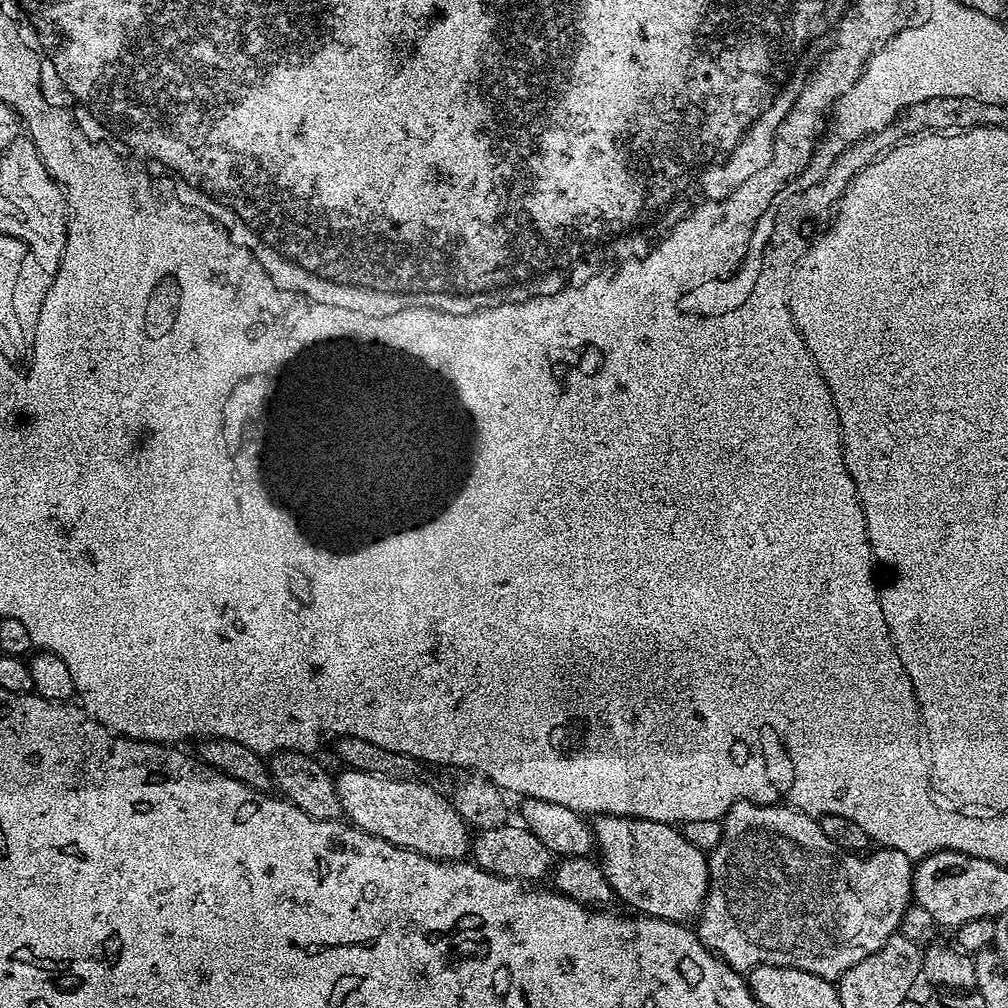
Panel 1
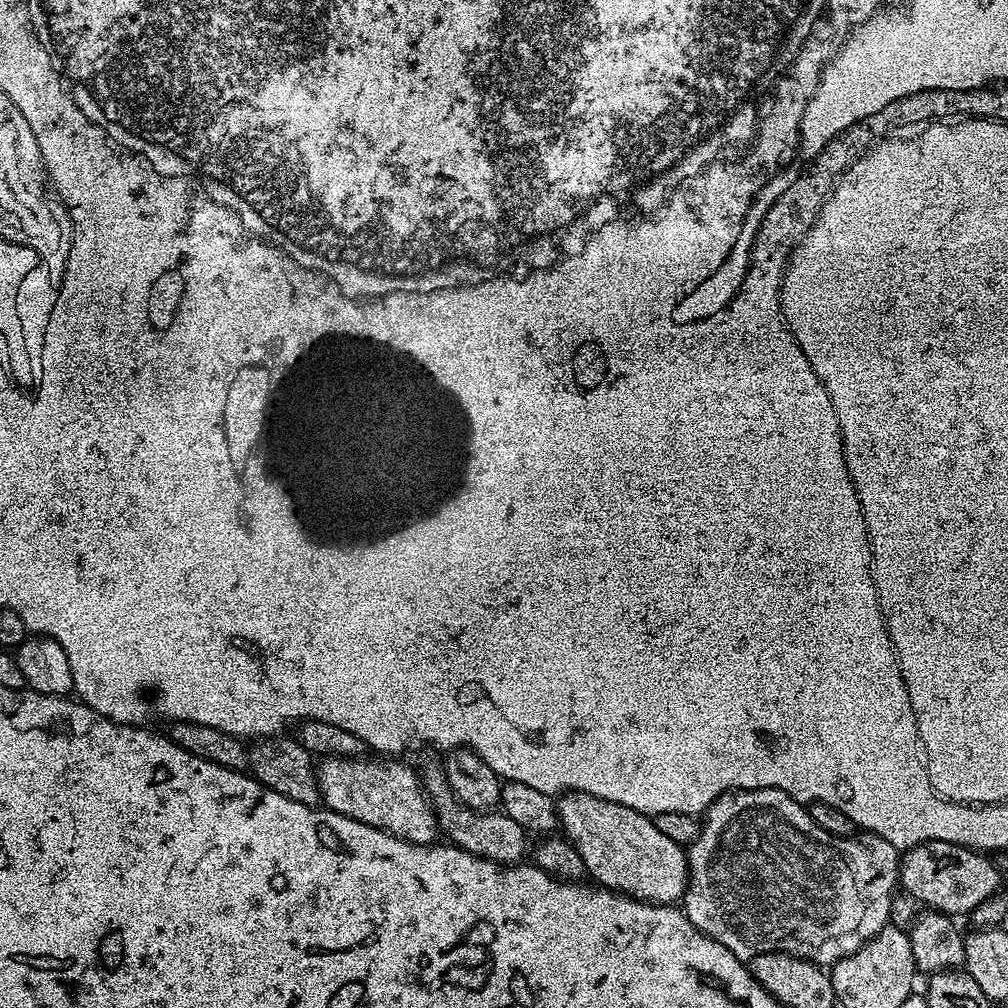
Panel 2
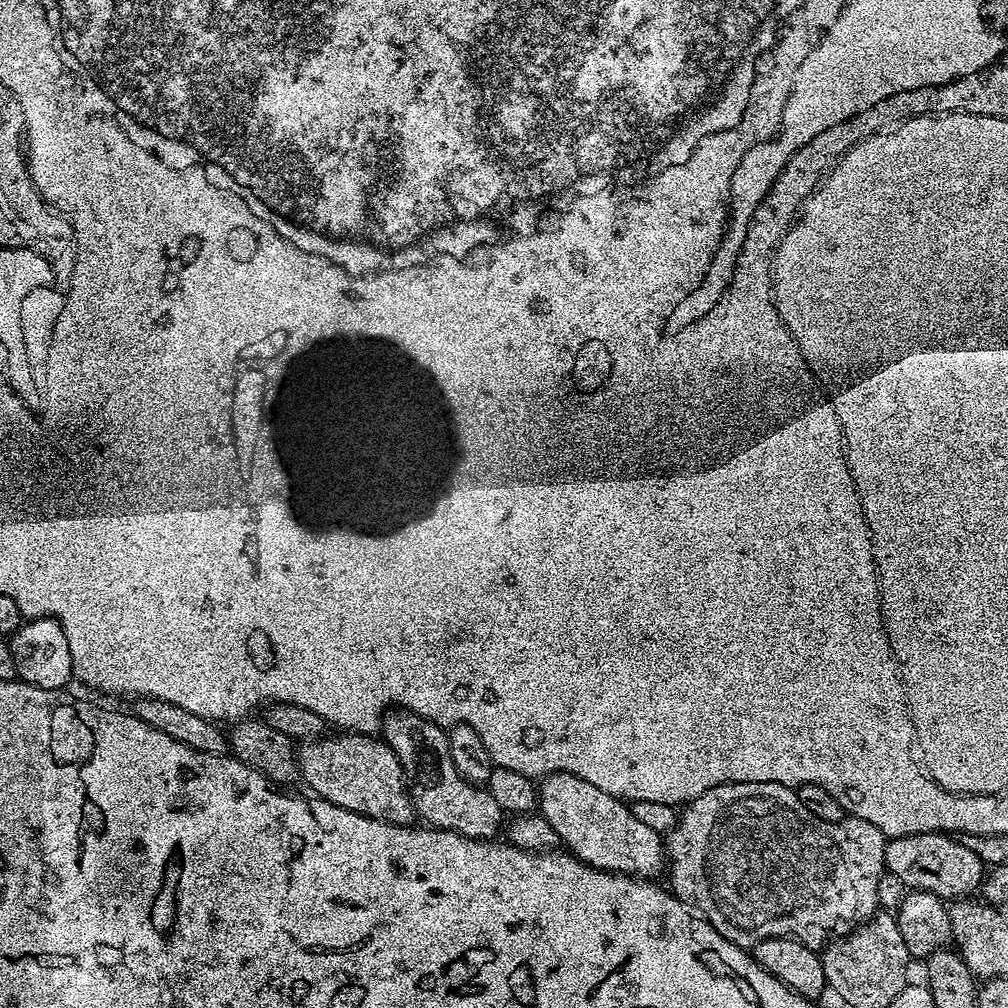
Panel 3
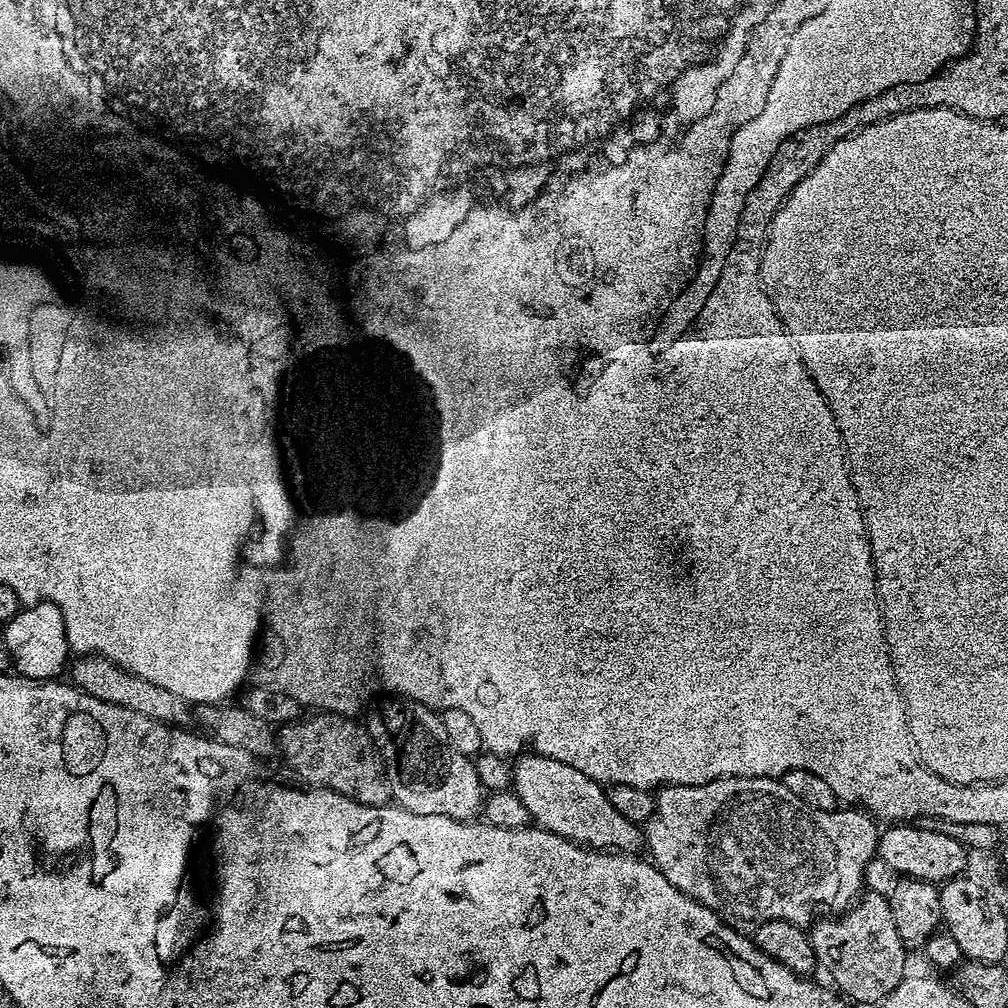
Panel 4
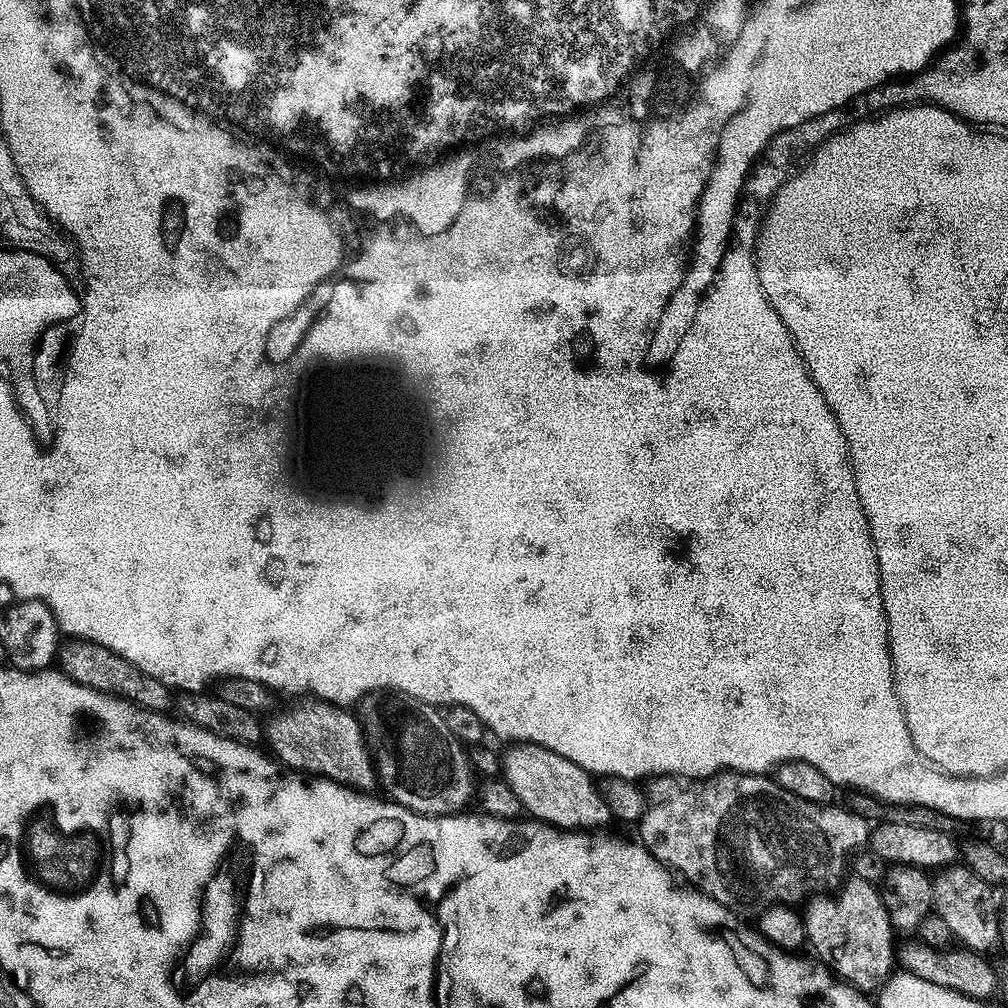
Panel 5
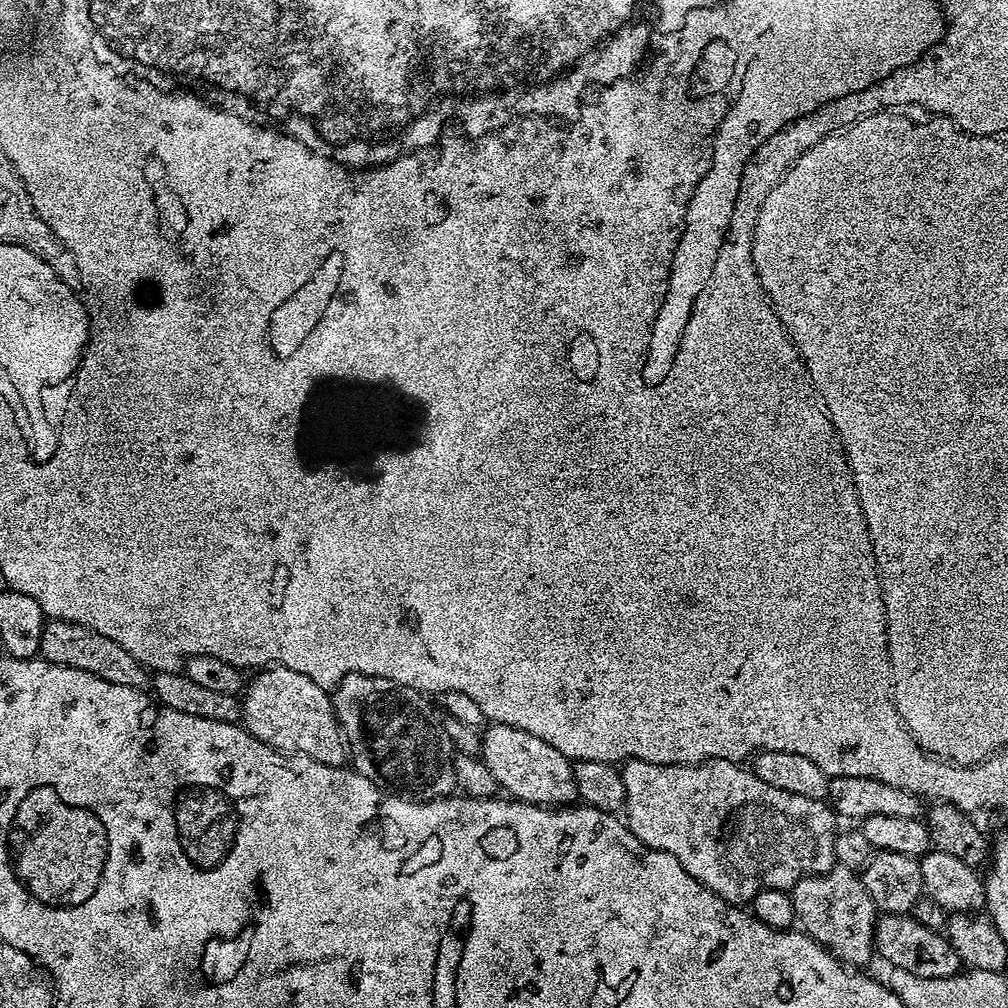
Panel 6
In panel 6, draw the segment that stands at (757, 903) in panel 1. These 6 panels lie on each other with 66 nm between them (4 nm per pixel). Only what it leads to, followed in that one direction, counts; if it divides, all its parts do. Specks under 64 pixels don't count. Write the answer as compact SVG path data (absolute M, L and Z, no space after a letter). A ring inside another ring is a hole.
M641 760L627 761L619 769L620 777L626 790L624 799L623 815L626 817L628 828L646 846L654 850L662 850L666 854L674 854L678 862L682 862L682 870L690 874L702 886L706 886L715 896L721 896L727 904L733 906L751 905L763 888L773 888L788 892L802 878L807 876L821 876L823 872L837 867L835 856L835 840L838 833L838 816L824 800L802 797L799 794L787 793L786 790L778 790L775 786L770 786L767 782L762 782L752 770L741 766L734 760L704 760L695 766L685 766L682 764L655 764L654 762L642 762Z

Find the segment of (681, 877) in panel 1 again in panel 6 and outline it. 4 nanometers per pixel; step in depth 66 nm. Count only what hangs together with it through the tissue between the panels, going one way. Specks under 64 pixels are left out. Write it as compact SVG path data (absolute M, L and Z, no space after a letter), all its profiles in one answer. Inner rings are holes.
M489 723L482 732L482 759L511 799L545 806L568 806L577 799L573 761L554 750L550 742L542 742L538 734L514 726Z

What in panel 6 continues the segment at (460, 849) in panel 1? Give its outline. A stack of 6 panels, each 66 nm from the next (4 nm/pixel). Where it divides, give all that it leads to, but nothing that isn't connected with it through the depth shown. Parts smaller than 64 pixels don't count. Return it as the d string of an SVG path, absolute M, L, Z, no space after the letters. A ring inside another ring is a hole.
M265 666L253 676L242 693L242 726L251 736L279 751L309 756L335 768L345 763L346 741L340 734L329 689L298 670L279 666Z

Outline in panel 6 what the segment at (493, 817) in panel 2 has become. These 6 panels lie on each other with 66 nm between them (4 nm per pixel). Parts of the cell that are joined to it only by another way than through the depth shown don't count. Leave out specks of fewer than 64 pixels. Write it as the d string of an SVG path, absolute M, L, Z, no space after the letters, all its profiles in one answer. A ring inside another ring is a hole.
M351 672L337 684L331 693L336 720L340 724L340 734L346 741L346 752L353 769L373 780L385 790L396 794L411 794L425 800L439 800L442 796L453 795L457 791L456 775L452 769L454 749L446 730L442 730L440 720L432 717L423 695L398 682L390 682L381 676L367 676L361 672Z

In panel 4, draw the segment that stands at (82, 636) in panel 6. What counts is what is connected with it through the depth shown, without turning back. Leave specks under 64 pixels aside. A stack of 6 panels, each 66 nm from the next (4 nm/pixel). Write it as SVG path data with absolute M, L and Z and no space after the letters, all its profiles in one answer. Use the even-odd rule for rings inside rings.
M80 654L71 661L71 679L75 687L99 700L105 700L118 706L126 706L126 710L134 710L146 718L154 718L163 724L189 727L192 722L192 708L187 700L178 698L178 694L170 694L170 690L162 690L162 686L154 686L154 682L146 682L144 678L133 672L127 672L123 666L106 659L99 654Z

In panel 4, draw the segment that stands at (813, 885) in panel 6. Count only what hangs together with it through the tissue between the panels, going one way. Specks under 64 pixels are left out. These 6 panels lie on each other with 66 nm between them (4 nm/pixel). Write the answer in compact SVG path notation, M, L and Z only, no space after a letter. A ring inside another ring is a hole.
M868 890L851 907L836 914L833 920L819 920L810 928L817 965L828 971L833 980L831 983L849 1001L879 1005L904 979L906 949L902 938L898 938L898 926L894 926L888 897Z

